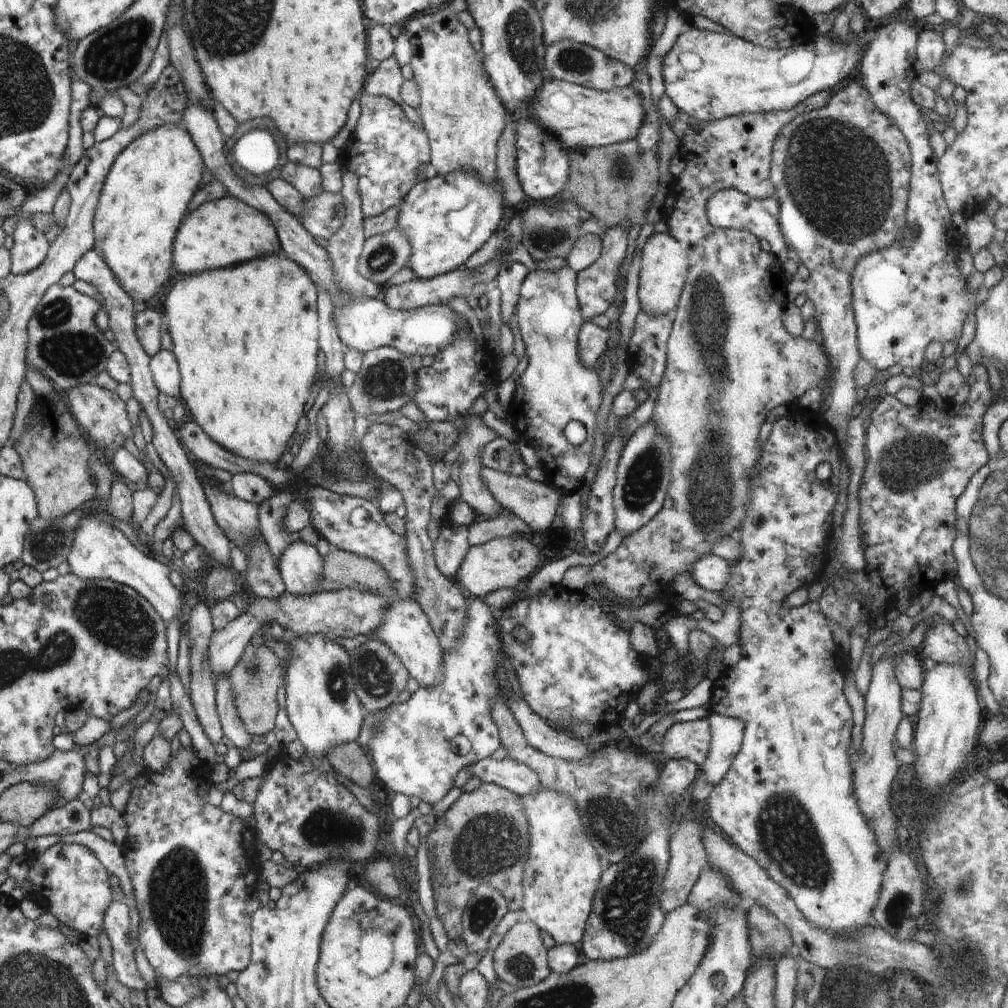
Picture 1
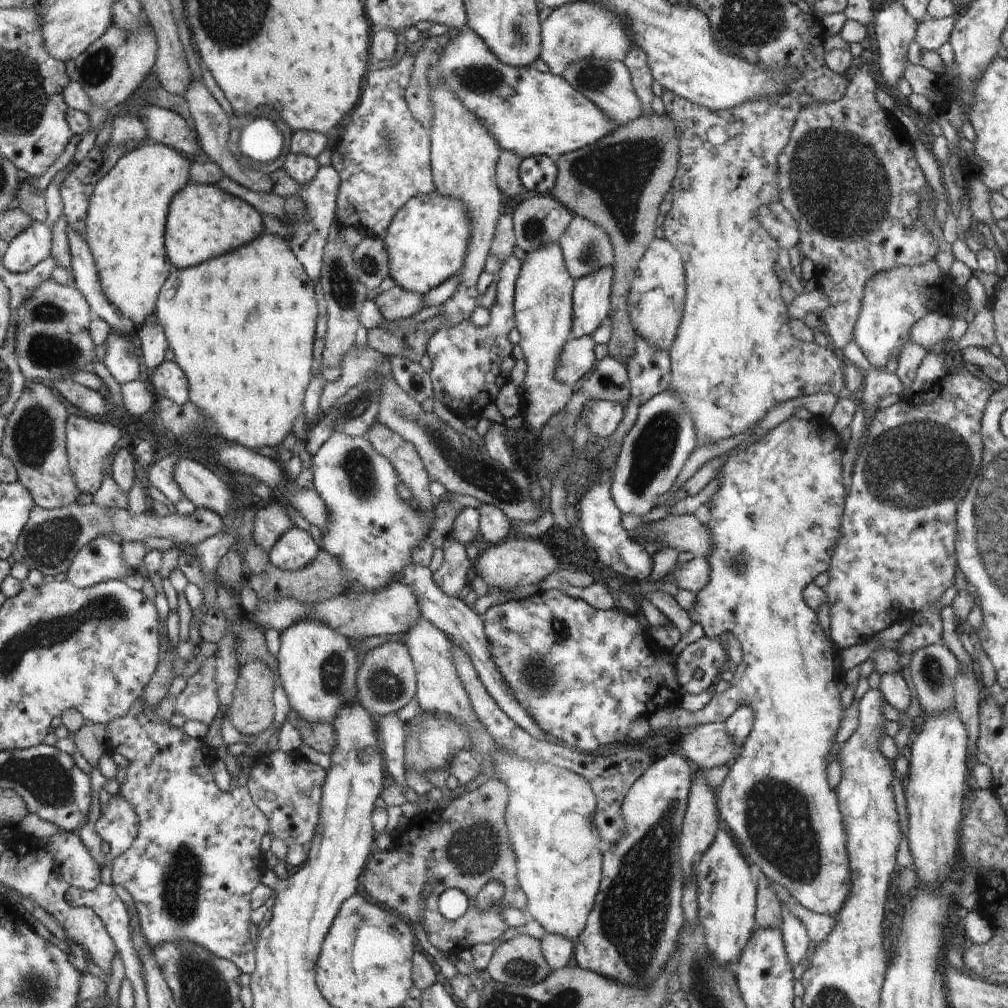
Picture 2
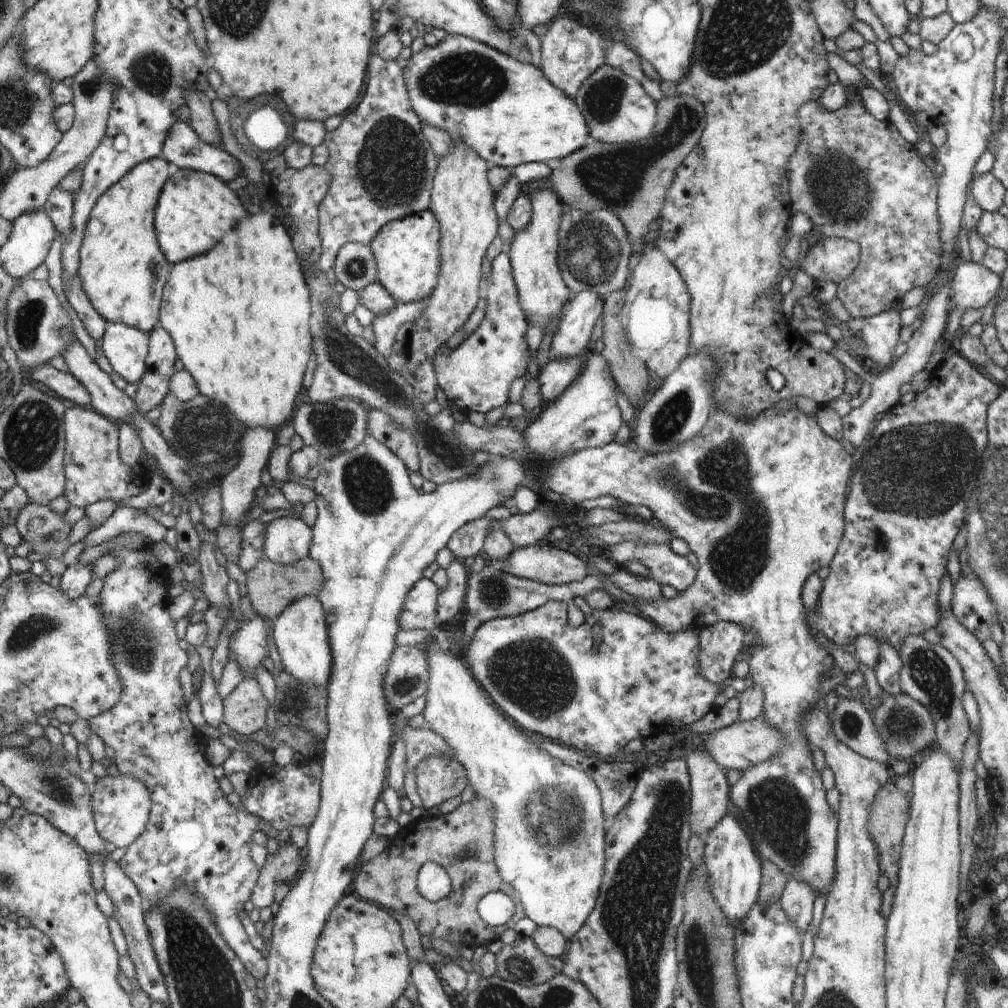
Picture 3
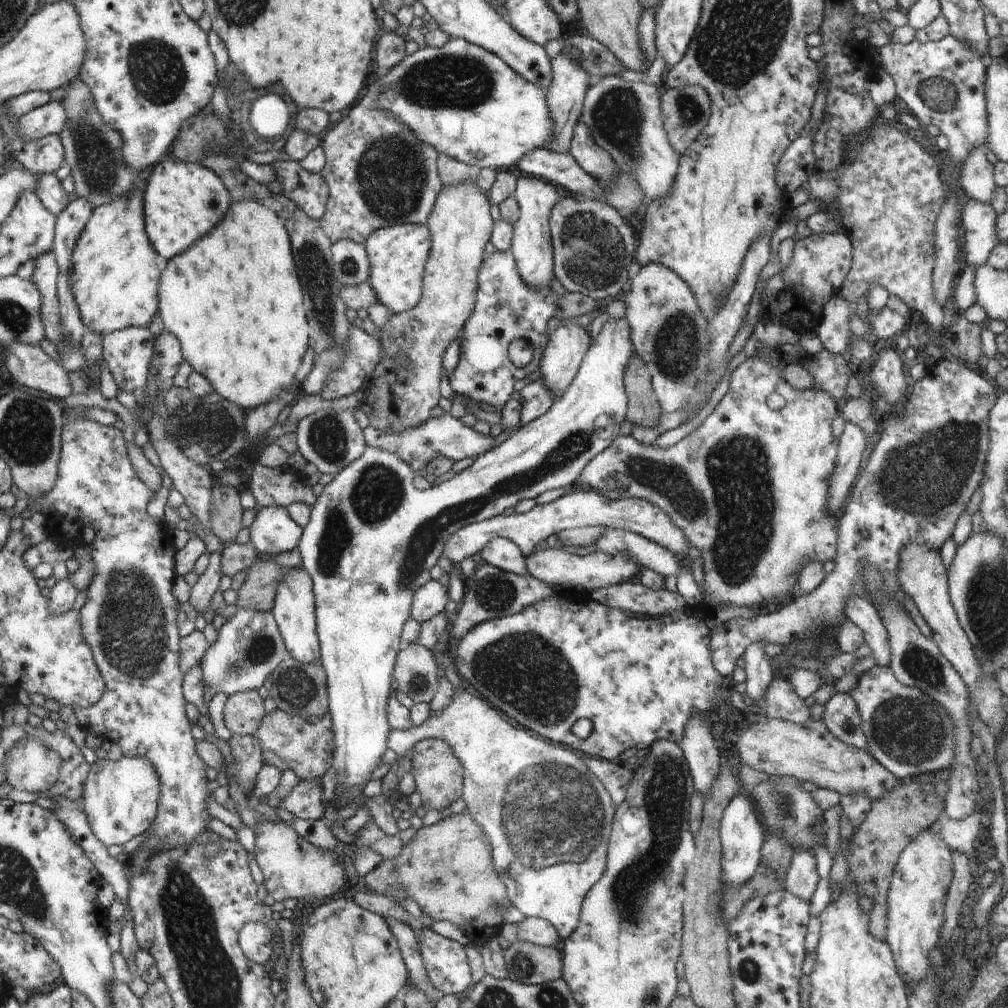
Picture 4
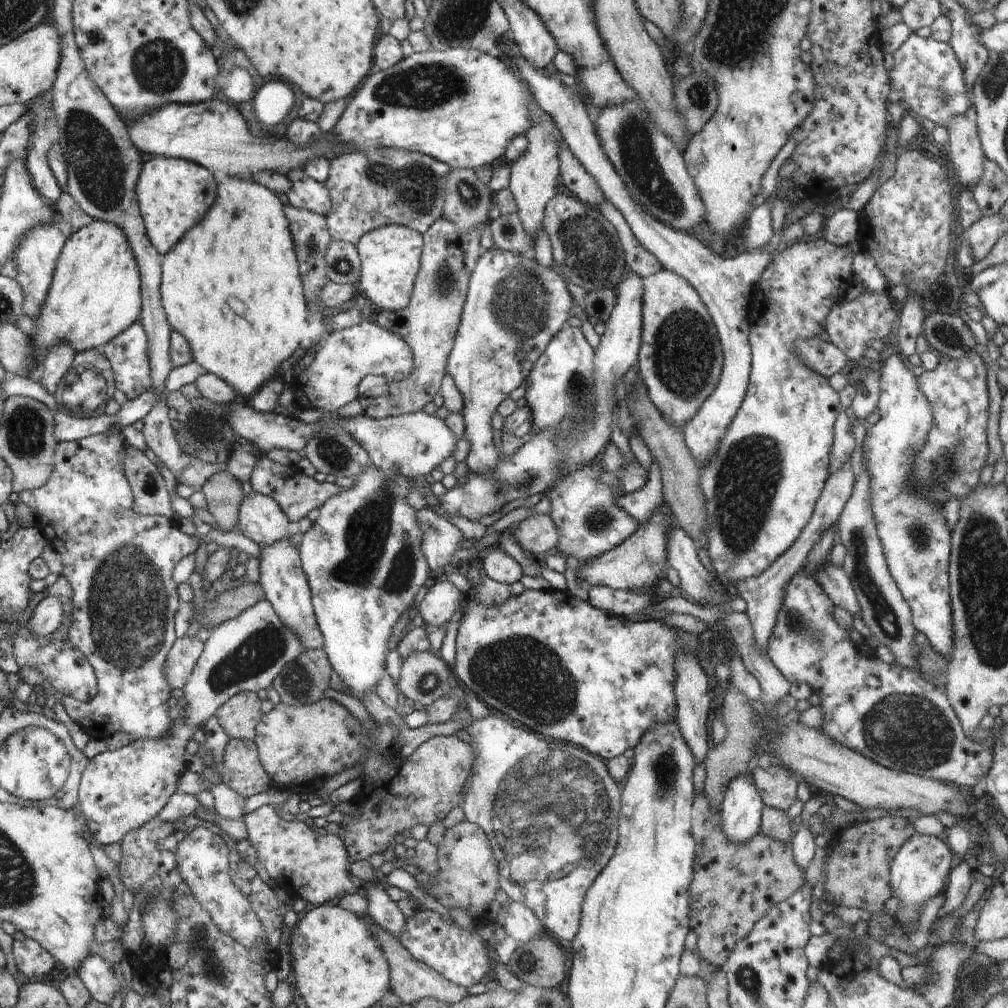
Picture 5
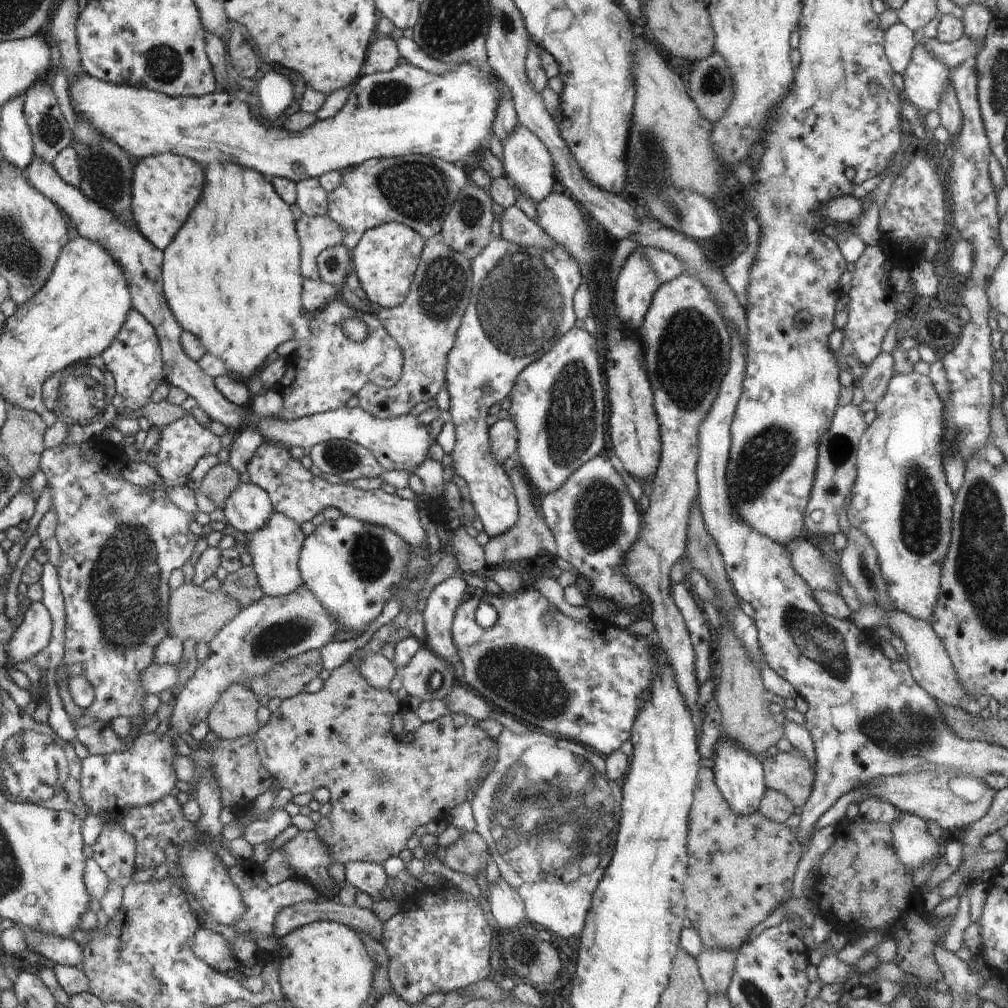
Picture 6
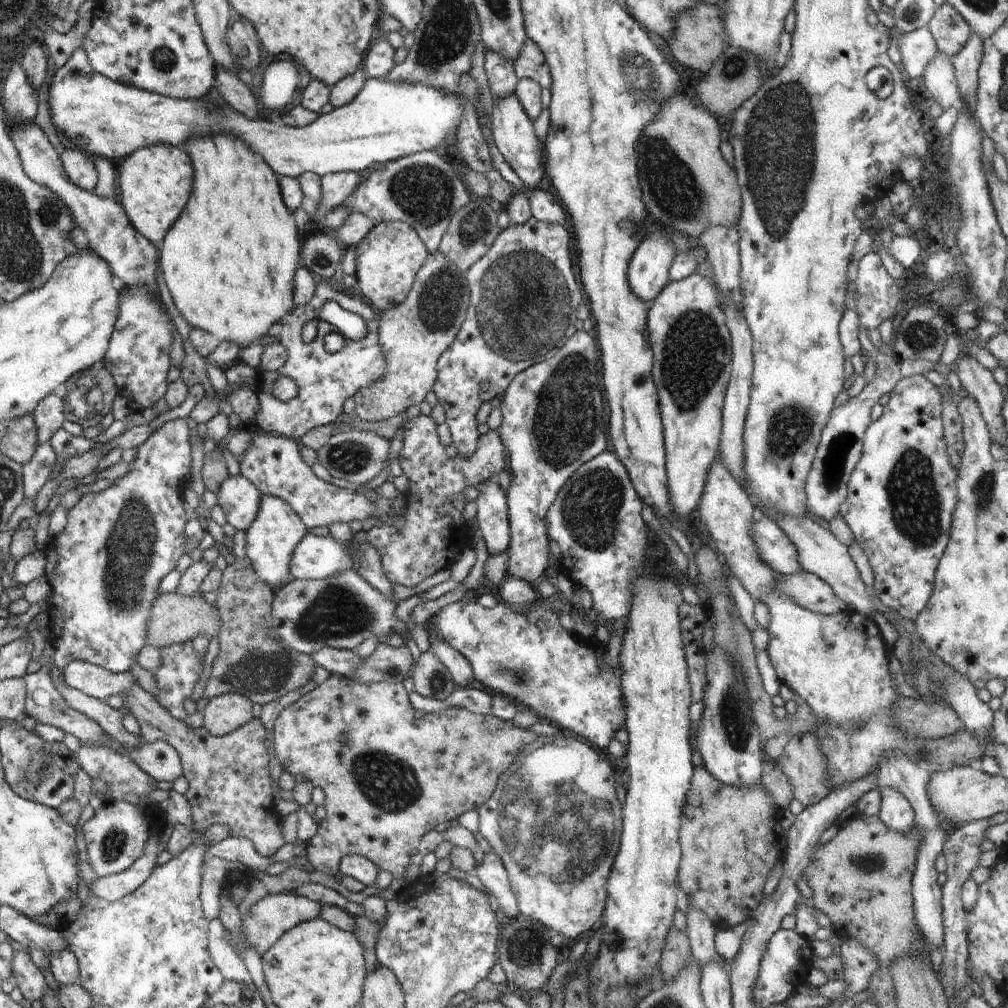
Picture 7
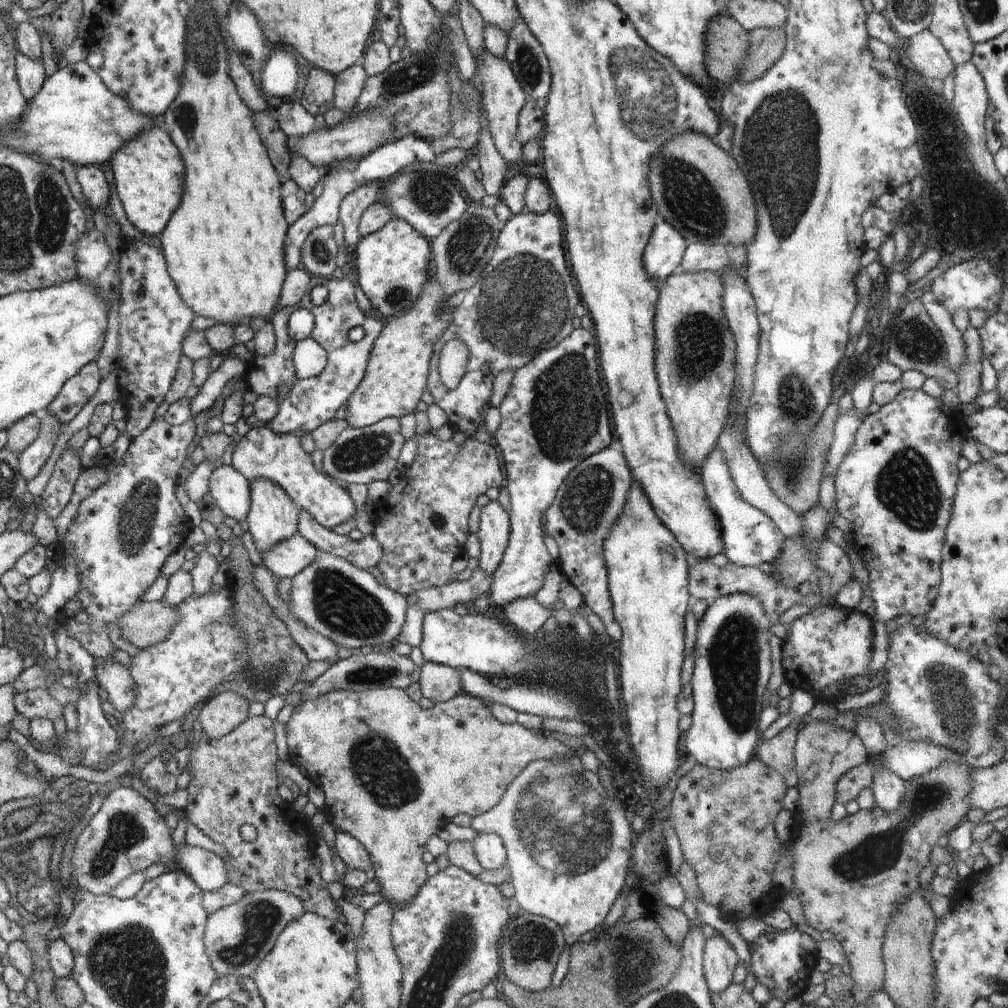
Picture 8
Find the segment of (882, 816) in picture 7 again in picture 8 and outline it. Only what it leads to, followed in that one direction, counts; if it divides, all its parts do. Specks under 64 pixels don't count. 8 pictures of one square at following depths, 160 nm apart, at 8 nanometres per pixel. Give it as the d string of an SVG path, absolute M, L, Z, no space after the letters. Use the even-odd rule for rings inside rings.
M882 767L872 775L871 791L876 804L885 811L895 811L905 797L906 785L895 772Z

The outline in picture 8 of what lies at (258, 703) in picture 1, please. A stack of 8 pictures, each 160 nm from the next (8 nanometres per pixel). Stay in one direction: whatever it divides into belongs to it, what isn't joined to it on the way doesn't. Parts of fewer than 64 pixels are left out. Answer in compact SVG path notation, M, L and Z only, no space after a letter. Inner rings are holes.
M220 692L202 704L196 719L211 739L219 739L232 732L248 718L250 703L236 693Z

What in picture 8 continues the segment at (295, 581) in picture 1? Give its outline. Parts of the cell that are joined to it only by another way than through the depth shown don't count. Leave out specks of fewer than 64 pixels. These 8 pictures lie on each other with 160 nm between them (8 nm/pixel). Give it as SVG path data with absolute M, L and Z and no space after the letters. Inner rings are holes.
M218 464L209 476L209 491L225 516L247 520L251 494L249 480L232 465Z

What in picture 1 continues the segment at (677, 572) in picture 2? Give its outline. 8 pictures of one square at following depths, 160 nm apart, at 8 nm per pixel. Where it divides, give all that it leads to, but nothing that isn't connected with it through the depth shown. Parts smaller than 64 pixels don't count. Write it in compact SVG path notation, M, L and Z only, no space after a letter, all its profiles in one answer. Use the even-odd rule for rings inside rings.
M712 553L701 556L691 566L694 582L705 591L719 593L727 583L730 562Z

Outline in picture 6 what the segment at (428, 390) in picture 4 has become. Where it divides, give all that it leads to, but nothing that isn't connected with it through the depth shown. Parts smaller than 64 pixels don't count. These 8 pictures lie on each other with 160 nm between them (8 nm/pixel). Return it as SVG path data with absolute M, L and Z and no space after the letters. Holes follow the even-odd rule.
M436 234L432 238L425 240L425 246L420 256L419 264L414 274L410 291L402 305L390 309L380 310L376 314L376 318L392 338L396 338L400 347L404 350L404 365L402 376L392 387L376 386L372 382L364 384L356 396L360 401L359 408L366 410L368 414L372 414L375 418L388 419L397 418L410 413L420 402L428 403L440 392L441 386L445 384L446 364L448 362L448 354L454 347L457 331L462 323L462 316L467 310L470 296L473 273L471 261L468 256L464 256L462 252L452 250L442 234Z

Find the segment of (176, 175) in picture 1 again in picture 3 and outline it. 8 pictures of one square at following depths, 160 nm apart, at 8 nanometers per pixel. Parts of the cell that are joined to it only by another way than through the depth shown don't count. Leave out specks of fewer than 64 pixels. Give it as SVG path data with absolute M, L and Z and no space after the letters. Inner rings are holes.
M161 157L145 161L133 167L117 184L108 188L98 198L90 217L79 249L78 278L82 282L88 300L96 312L110 323L123 323L144 333L150 333L159 325L159 309L163 289L170 278L172 264L167 262L160 251L154 229L153 213L161 189L170 176L181 171Z

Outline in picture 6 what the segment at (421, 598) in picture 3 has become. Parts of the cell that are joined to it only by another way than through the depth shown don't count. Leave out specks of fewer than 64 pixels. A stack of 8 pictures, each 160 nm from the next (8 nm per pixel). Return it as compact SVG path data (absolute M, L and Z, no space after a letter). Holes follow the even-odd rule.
M456 576L450 577L432 590L427 598L424 616L424 645L448 665L458 666L460 660L451 638L452 622L456 608L462 604L466 582Z

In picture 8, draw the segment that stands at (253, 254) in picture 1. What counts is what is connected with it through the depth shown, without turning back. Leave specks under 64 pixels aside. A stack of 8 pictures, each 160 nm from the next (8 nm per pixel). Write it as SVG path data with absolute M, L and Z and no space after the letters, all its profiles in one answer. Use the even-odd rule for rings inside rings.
M148 127L112 153L110 164L127 219L148 236L158 237L180 204L185 168L180 151L160 127Z

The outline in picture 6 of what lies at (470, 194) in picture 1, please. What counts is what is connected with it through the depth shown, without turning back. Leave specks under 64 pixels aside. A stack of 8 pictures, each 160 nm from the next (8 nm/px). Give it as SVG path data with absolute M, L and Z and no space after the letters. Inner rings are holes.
M396 222L382 224L364 232L351 254L353 272L356 272L360 287L368 299L384 309L402 305L410 291L424 246L425 239L420 234Z

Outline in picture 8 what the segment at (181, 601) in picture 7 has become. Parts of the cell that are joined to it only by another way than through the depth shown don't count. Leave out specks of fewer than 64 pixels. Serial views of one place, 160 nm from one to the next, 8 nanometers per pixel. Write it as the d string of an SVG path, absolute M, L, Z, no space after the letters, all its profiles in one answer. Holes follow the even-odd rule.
M138 601L117 624L120 636L142 650L163 641L176 621L175 607L162 601Z

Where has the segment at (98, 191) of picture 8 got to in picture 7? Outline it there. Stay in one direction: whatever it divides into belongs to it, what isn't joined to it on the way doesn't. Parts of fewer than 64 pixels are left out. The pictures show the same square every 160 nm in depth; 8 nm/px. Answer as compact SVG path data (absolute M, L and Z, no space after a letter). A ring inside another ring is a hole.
M76 147L66 148L59 157L68 178L78 188L94 193L98 182L98 173L93 158Z

